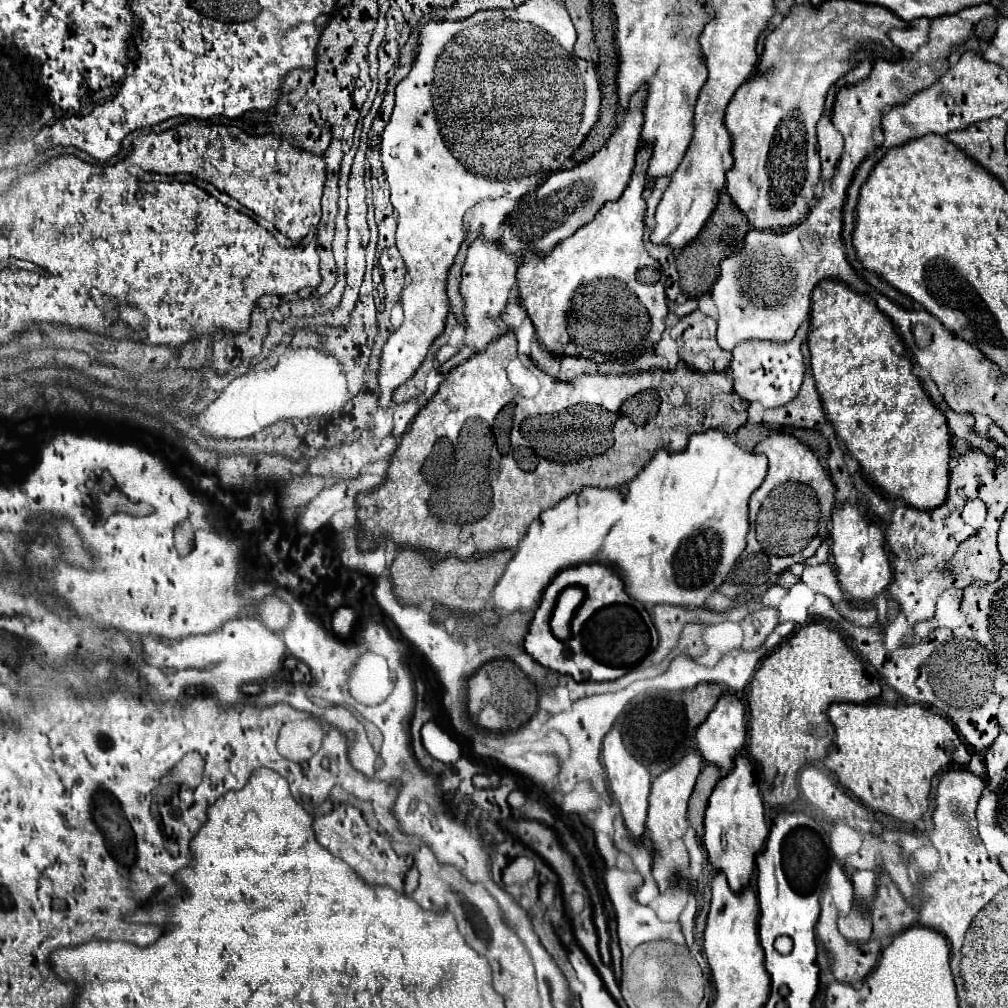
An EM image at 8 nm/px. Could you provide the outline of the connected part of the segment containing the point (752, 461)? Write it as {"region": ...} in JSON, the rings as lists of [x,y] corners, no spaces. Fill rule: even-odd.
{"region":[[[719,429],[691,435],[685,451],[657,451],[643,471],[627,485],[615,525],[595,559],[615,569],[625,581],[629,597],[643,605],[667,603],[689,609],[703,607],[715,589],[723,585],[745,549],[745,535],[749,531],[747,503],[751,493],[763,483],[765,473],[765,455],[745,451],[737,445],[733,435]]]}

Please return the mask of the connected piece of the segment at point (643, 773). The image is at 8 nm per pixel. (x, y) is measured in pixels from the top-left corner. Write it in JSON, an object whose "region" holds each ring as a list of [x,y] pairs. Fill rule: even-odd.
{"region":[[[611,729],[609,735],[603,739],[603,749],[605,749],[605,771],[607,771],[607,781],[609,781],[609,791],[611,797],[619,803],[623,823],[631,835],[631,839],[639,839],[645,833],[645,817],[647,817],[647,797],[651,789],[651,775],[649,771],[625,749],[621,741],[621,733],[617,729]]]}

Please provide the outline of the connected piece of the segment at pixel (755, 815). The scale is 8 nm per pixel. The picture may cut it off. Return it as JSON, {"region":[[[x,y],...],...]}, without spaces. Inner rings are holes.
{"region":[[[739,755],[733,771],[719,781],[709,797],[703,835],[703,847],[709,855],[709,863],[715,871],[725,873],[731,891],[741,893],[751,883],[751,877],[755,875],[755,859],[763,851],[767,835],[769,827],[765,823],[761,791],[755,781],[755,767],[747,757]]]}

